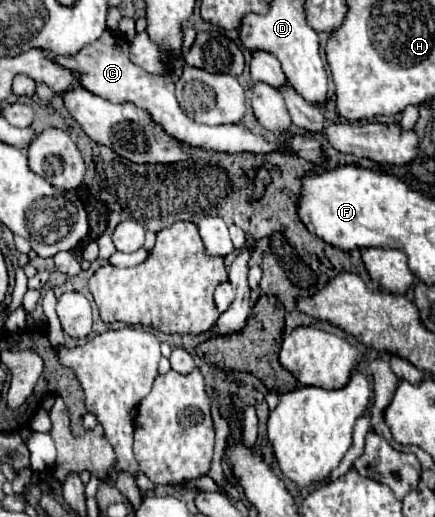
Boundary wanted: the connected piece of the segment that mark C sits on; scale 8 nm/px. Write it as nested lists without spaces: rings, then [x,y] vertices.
[[[105,30],[105,34],[101,34],[101,38],[97,38],[97,42],[91,42],[79,54],[69,56],[69,58],[57,56],[55,62],[69,70],[77,70],[81,74],[81,86],[87,88],[89,92],[93,92],[105,100],[111,100],[111,102],[133,102],[141,110],[147,110],[151,114],[153,122],[157,122],[169,136],[177,138],[179,142],[185,142],[189,146],[199,146],[199,148],[217,150],[217,152],[255,152],[255,154],[271,152],[271,150],[279,148],[279,150],[287,150],[291,154],[299,154],[313,164],[321,164],[325,160],[325,156],[321,152],[321,142],[315,140],[315,136],[291,136],[289,142],[277,144],[277,142],[265,140],[263,136],[251,134],[247,128],[237,126],[237,124],[205,126],[205,124],[197,124],[195,120],[187,118],[175,98],[173,80],[167,76],[163,78],[159,74],[149,74],[149,72],[141,70],[139,66],[135,66],[129,60],[127,40],[109,30]]]

